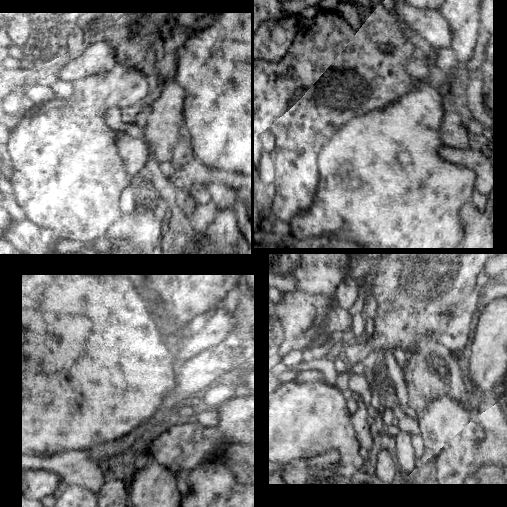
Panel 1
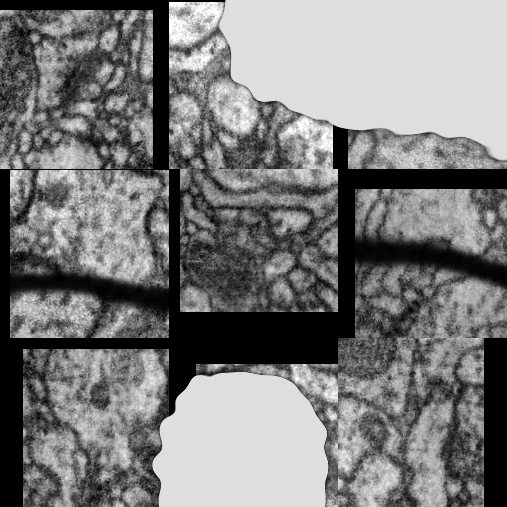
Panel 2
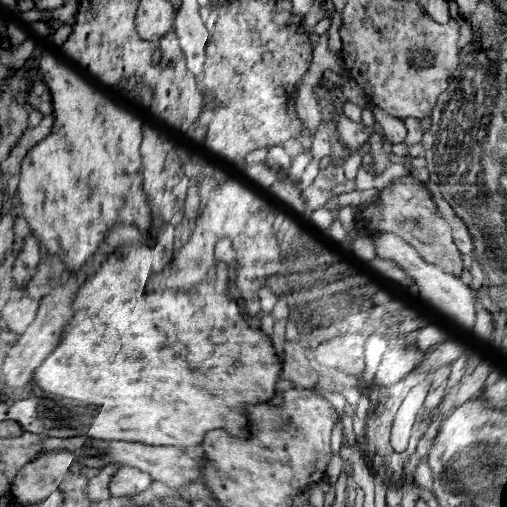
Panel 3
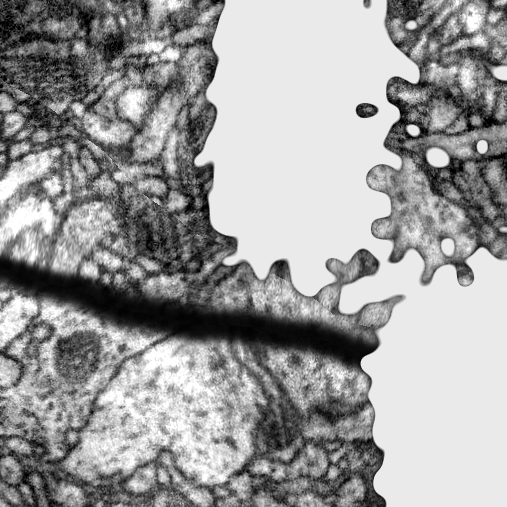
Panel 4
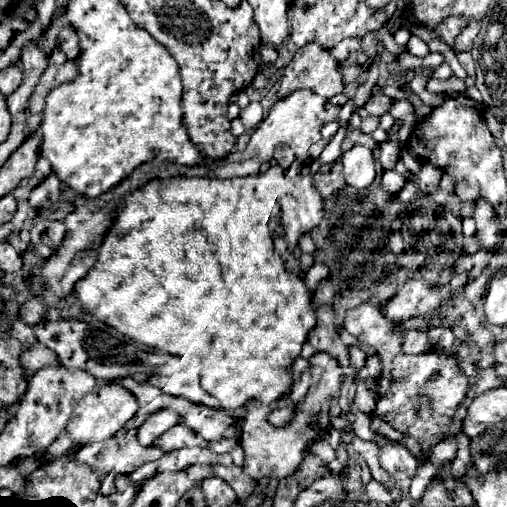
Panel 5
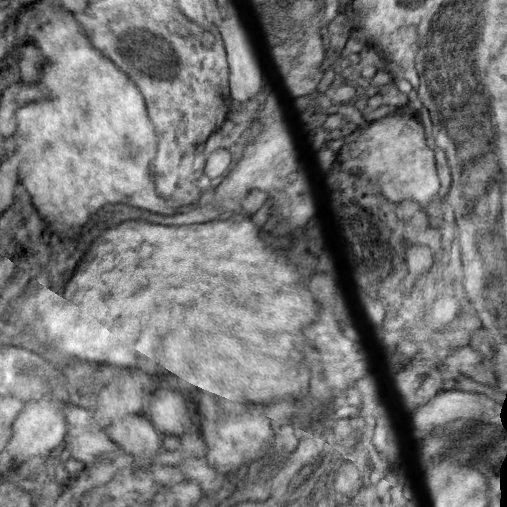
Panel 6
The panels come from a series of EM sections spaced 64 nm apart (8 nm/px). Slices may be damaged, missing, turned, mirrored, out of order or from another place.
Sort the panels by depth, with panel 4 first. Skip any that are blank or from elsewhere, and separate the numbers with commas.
4, 3, 5, 6, 1, 2

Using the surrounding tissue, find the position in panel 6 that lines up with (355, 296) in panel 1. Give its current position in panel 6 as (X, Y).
(349, 42)

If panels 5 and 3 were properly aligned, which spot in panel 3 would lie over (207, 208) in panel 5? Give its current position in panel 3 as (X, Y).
(154, 324)

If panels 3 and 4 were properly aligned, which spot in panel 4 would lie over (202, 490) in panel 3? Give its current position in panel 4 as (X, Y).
(466, 274)

